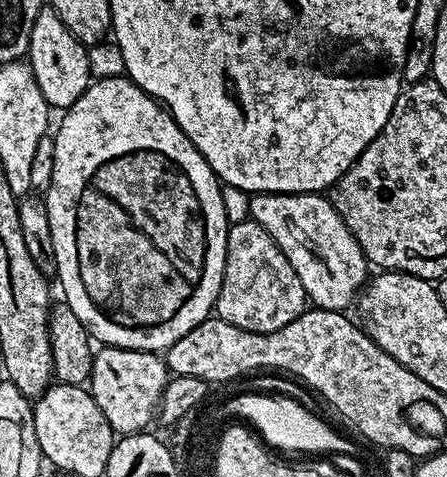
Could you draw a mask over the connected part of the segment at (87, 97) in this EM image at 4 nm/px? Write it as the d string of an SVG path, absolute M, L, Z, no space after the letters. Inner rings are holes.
M127 76L101 77L93 80L85 93L63 114L60 126L54 132L54 169L50 173L47 186L46 204L50 215L50 235L54 235L54 259L56 277L60 289L64 292L63 304L78 315L78 319L88 328L89 334L101 346L114 349L143 349L145 353L167 351L182 335L186 335L198 323L207 321L213 312L218 291L222 287L222 275L226 267L226 243L228 242L228 209L224 206L224 197L220 194L222 182L216 172L206 163L206 159L190 143L190 139L178 127L178 123L161 105Z

